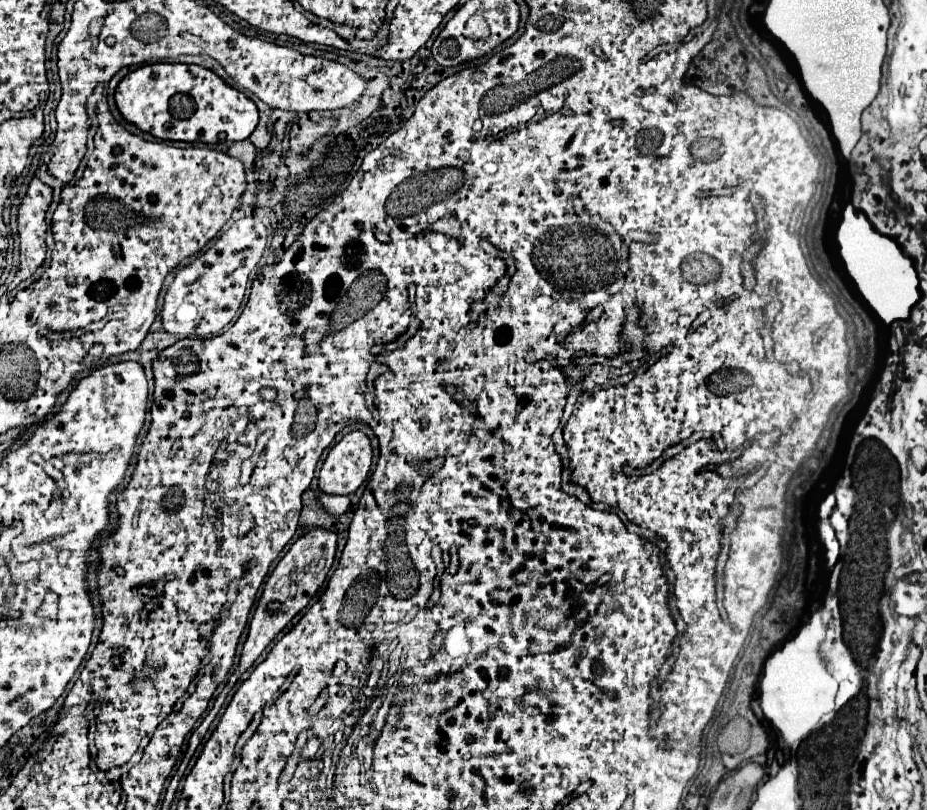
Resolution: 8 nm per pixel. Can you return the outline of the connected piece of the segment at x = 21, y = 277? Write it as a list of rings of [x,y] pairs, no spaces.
[[[39,178],[29,183],[27,195],[19,207],[19,241],[21,241],[21,267],[13,279],[13,285],[33,277],[37,271],[35,265],[41,265],[47,259],[45,213],[51,205],[53,189]]]

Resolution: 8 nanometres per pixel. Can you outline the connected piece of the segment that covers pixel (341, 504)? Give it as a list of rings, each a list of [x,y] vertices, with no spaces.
[[[319,491],[319,501],[321,501],[321,505],[329,511],[329,513],[333,513],[333,515],[339,515],[339,513],[345,513],[347,511],[347,507],[349,507],[349,497],[345,497],[345,495],[327,495],[327,493],[321,493]]]

